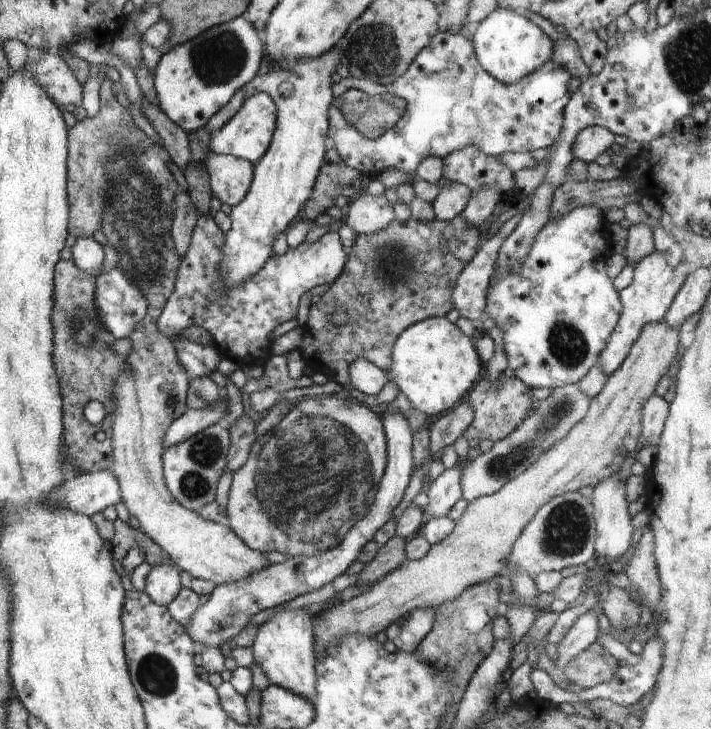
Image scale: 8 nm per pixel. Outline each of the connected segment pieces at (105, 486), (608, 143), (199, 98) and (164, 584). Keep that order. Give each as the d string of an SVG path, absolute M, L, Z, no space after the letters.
M112 468L81 472L67 478L65 484L52 494L54 498L50 498L50 502L70 512L91 517L121 501L118 481Z
M592 125L583 128L577 135L573 144L573 158L584 160L590 164L597 160L602 152L607 152L614 144L614 135L606 128Z
M247 13L213 26L193 39L164 51L153 72L157 104L182 130L198 130L230 102L238 89L258 75L264 56L264 42L251 25Z
M160 563L150 569L144 592L157 605L168 606L178 596L181 588L180 570L174 565Z

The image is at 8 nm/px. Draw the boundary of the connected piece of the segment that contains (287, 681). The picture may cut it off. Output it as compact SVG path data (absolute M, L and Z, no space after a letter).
M304 608L284 610L264 624L258 626L255 641L251 646L254 663L268 677L270 683L300 695L314 704L317 694L315 684L315 636L313 633L314 618Z

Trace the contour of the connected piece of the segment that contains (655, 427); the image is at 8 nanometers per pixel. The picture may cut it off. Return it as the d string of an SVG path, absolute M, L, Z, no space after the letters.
M656 394L650 396L644 403L641 418L642 445L659 444L659 438L669 413L669 403L666 398Z

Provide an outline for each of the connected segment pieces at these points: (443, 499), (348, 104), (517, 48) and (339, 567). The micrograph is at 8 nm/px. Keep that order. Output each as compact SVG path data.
M462 463L445 469L436 481L430 484L426 494L429 498L428 511L423 511L426 518L447 516L450 508L463 498L461 489Z
M350 88L334 100L338 118L371 137L390 130L403 115L406 105L405 100L391 94L369 95Z
M497 8L472 29L475 33L470 37L481 67L507 85L532 74L553 57L555 42L520 11Z
M396 404L382 406L378 412L387 438L387 465L370 510L367 510L367 513L350 527L346 538L343 538L334 550L327 550L321 555L296 555L284 563L269 564L268 567L247 579L216 585L208 597L203 599L190 618L190 622L184 626L196 646L220 648L238 636L240 631L250 623L254 614L279 607L296 596L312 592L337 576L345 574L352 562L358 559L360 550L374 538L376 531L393 518L394 509L400 504L415 468L413 433L408 425L408 419L402 415L403 412Z

